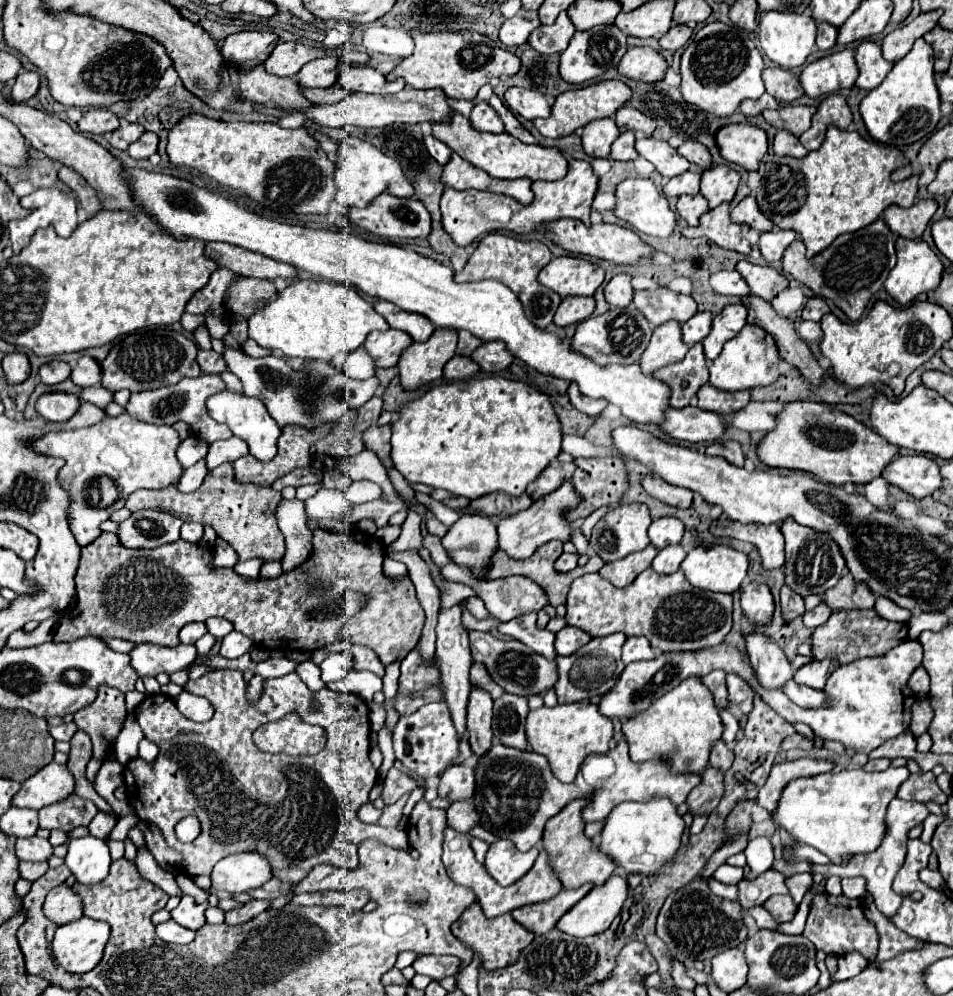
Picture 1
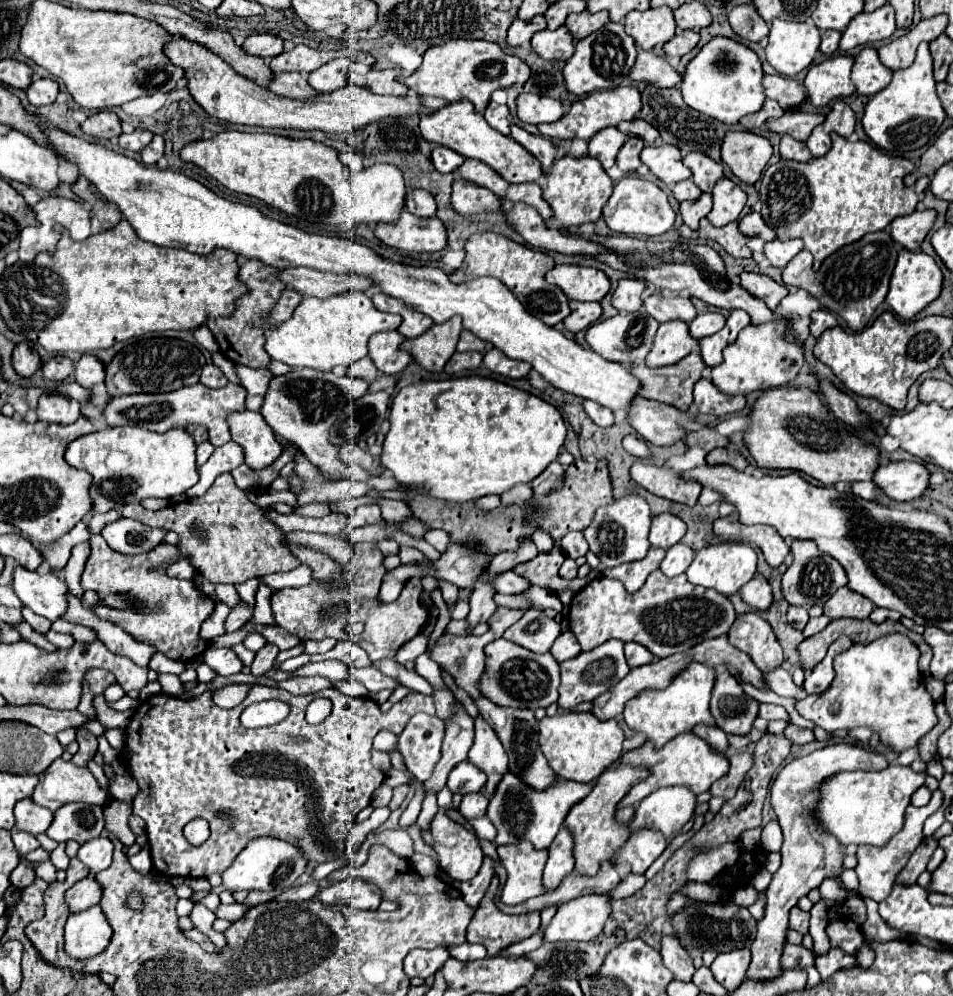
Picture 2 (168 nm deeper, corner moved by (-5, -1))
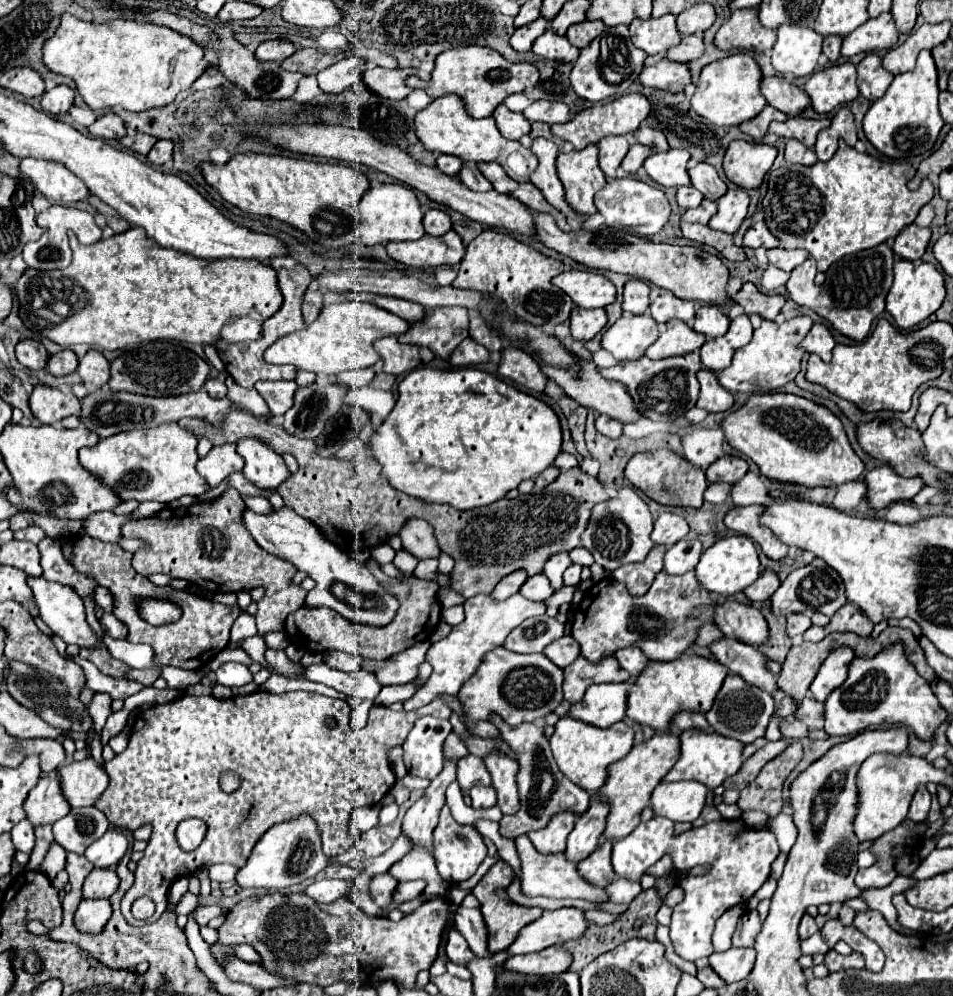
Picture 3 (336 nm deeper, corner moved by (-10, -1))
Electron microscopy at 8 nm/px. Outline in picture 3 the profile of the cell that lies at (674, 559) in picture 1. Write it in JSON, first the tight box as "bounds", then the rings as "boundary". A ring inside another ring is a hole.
{"bounds":[664,539,702,575],"boundary":[[[682,539],[682,543],[676,543],[666,551],[664,557],[664,569],[670,575],[682,575],[686,571],[692,571],[702,555],[702,543],[698,539]]]}

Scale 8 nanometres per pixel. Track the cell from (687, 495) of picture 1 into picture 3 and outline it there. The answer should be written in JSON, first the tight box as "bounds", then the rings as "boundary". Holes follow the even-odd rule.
{"bounds":[626,449,708,507],"boundary":[[[658,449],[652,453],[638,453],[626,465],[626,479],[646,493],[650,499],[662,505],[682,505],[682,507],[702,507],[702,493],[708,487],[706,473],[694,465],[690,465],[680,455]]]}

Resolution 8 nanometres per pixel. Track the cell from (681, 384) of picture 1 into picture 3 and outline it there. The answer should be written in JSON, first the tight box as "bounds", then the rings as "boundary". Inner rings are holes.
{"bounds":[600,351,700,421],"boundary":[[[698,351],[686,353],[680,357],[670,357],[670,359],[658,359],[652,361],[648,357],[640,357],[636,361],[626,361],[618,363],[614,367],[600,367],[600,375],[606,379],[620,381],[628,387],[628,393],[636,401],[638,411],[642,411],[644,417],[652,421],[676,421],[682,417],[688,409],[692,409],[698,401],[698,379],[696,373],[700,371],[700,355]]]}

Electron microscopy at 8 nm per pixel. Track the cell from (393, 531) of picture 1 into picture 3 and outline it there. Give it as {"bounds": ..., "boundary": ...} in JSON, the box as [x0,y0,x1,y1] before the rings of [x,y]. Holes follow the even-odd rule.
{"bounds":[414,557,438,579],"boundary":[[[430,557],[430,559],[422,559],[418,563],[418,567],[414,569],[414,575],[420,577],[420,579],[432,579],[432,575],[436,573],[438,569],[438,559],[436,557]]]}

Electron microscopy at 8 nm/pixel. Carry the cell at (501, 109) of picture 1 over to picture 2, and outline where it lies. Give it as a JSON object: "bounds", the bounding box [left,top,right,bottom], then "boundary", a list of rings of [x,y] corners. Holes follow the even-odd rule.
{"bounds":[510,124,557,175],"boundary":[[[512,124],[510,136],[519,143],[523,145],[531,155],[535,155],[543,167],[543,175],[547,175],[547,169],[549,165],[555,161],[555,155],[557,155],[557,145],[547,139],[547,137],[533,137],[531,133],[527,133],[525,129],[516,124]]]}

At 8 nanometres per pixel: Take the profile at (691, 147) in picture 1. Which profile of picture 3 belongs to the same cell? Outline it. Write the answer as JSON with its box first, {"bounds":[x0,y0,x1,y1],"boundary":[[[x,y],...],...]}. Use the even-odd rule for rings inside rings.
{"bounds":[690,163,728,199],"boundary":[[[696,163],[692,169],[690,169],[690,179],[692,179],[692,185],[706,197],[706,199],[720,199],[722,193],[728,191],[726,183],[720,179],[718,171],[710,165],[710,163]]]}

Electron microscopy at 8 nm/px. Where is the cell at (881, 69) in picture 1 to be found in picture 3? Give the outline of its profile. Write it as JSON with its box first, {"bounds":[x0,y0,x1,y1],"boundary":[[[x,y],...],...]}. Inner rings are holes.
{"bounds":[858,53,894,101],"boundary":[[[868,53],[860,63],[858,63],[858,89],[868,101],[880,99],[886,89],[890,87],[894,75],[882,67],[882,59],[874,53]]]}

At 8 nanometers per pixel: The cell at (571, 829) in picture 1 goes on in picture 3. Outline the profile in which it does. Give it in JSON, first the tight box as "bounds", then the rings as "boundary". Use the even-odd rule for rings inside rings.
{"bounds":[596,733,678,845],"boundary":[[[656,733],[650,741],[634,745],[624,759],[608,767],[608,779],[596,797],[598,801],[612,805],[606,817],[606,829],[598,839],[600,845],[606,841],[616,843],[628,837],[638,827],[640,813],[648,805],[654,787],[662,781],[662,777],[670,771],[670,767],[674,767],[676,761],[678,761],[678,737],[674,733]]]}

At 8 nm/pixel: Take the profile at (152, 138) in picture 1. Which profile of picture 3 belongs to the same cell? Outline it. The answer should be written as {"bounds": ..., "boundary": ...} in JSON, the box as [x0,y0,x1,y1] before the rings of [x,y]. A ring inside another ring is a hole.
{"bounds":[148,139,172,165],"boundary":[[[168,139],[156,141],[156,145],[154,145],[154,147],[150,149],[150,153],[148,153],[148,159],[150,159],[154,165],[164,165],[170,157],[172,157],[172,141],[168,141]]]}

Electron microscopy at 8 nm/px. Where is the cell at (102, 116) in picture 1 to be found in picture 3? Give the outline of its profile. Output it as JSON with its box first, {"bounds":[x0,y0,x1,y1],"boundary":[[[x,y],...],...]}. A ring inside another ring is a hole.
{"bounds":[88,113,126,139],"boundary":[[[106,113],[102,117],[98,117],[90,127],[88,127],[90,135],[100,137],[100,139],[122,139],[126,135],[126,127],[124,121],[114,115],[114,113]]]}

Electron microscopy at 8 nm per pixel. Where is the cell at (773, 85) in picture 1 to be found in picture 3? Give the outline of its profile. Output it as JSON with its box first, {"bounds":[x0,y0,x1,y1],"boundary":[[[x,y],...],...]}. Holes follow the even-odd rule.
{"bounds":[762,75,810,117],"boundary":[[[778,75],[762,79],[762,95],[766,97],[768,105],[780,109],[788,117],[796,117],[806,107],[810,107],[810,97],[806,95],[806,91]]]}

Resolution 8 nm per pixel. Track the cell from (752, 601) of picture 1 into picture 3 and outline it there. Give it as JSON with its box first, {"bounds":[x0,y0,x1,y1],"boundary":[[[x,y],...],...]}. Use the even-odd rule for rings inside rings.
{"bounds":[744,571,780,603],"boundary":[[[762,571],[760,577],[758,577],[750,587],[746,587],[744,595],[746,595],[750,601],[762,603],[762,601],[770,599],[778,587],[780,587],[778,575],[776,575],[774,571]]]}

